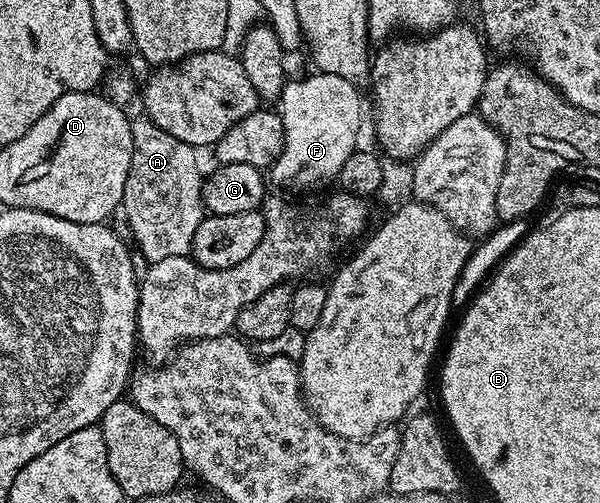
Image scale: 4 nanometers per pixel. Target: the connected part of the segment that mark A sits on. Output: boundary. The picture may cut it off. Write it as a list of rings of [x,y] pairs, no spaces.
[[[147,116],[138,117],[133,118],[131,123],[131,169],[123,189],[123,201],[120,206],[122,213],[124,211],[128,227],[147,264],[164,261],[166,257],[189,256],[194,233],[206,217],[204,199],[201,197],[204,175],[202,171],[200,173],[197,157],[199,154],[194,147],[186,145],[184,141],[179,141],[160,126],[154,125]]]

